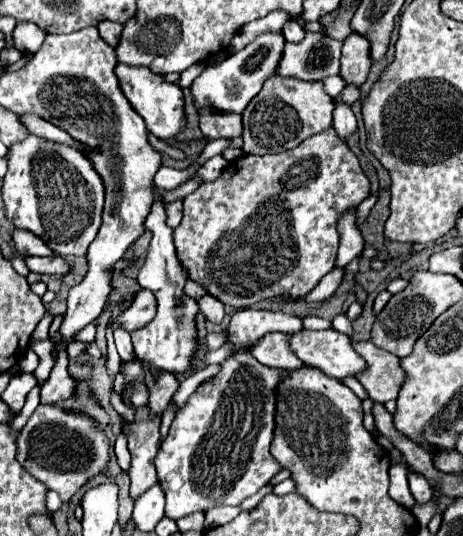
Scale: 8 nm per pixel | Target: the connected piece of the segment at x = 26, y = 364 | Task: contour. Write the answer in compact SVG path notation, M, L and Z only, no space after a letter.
M28 350L28 352L24 354L24 358L20 360L20 372L32 374L36 368L38 368L38 356L36 356L32 350Z

